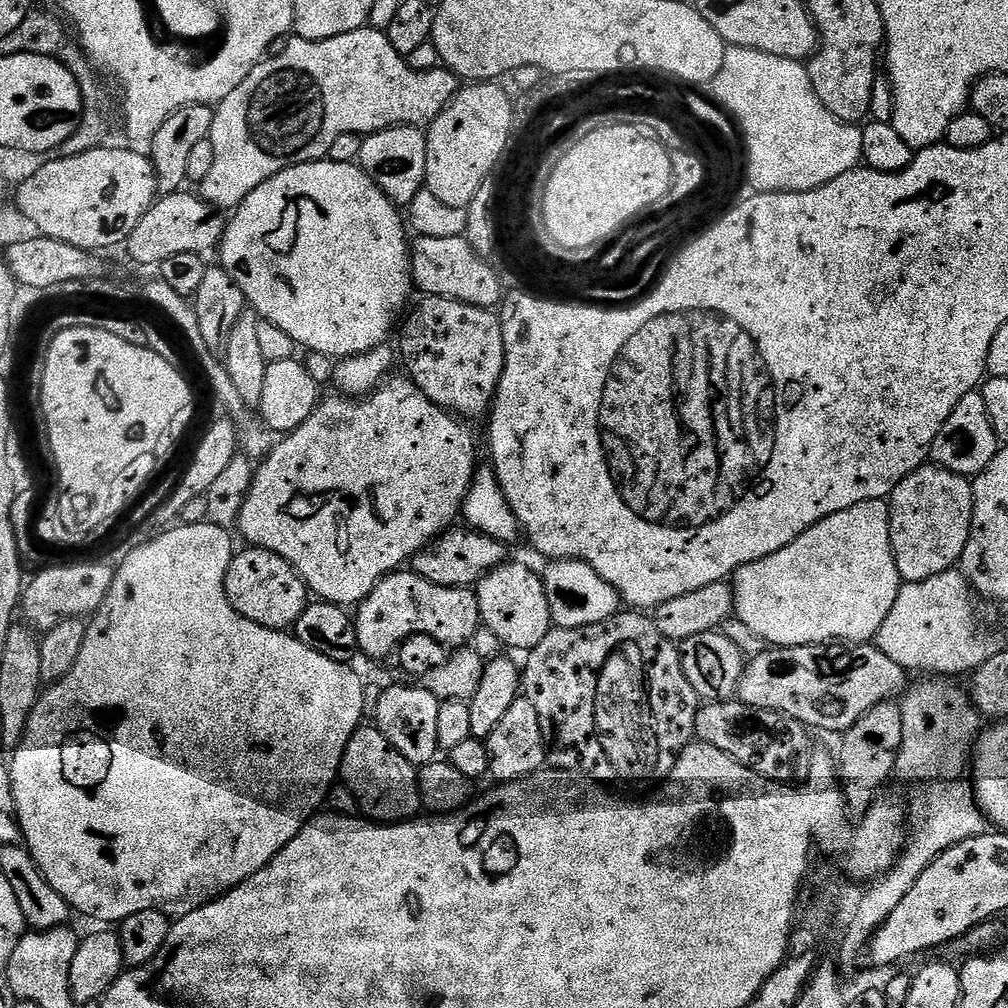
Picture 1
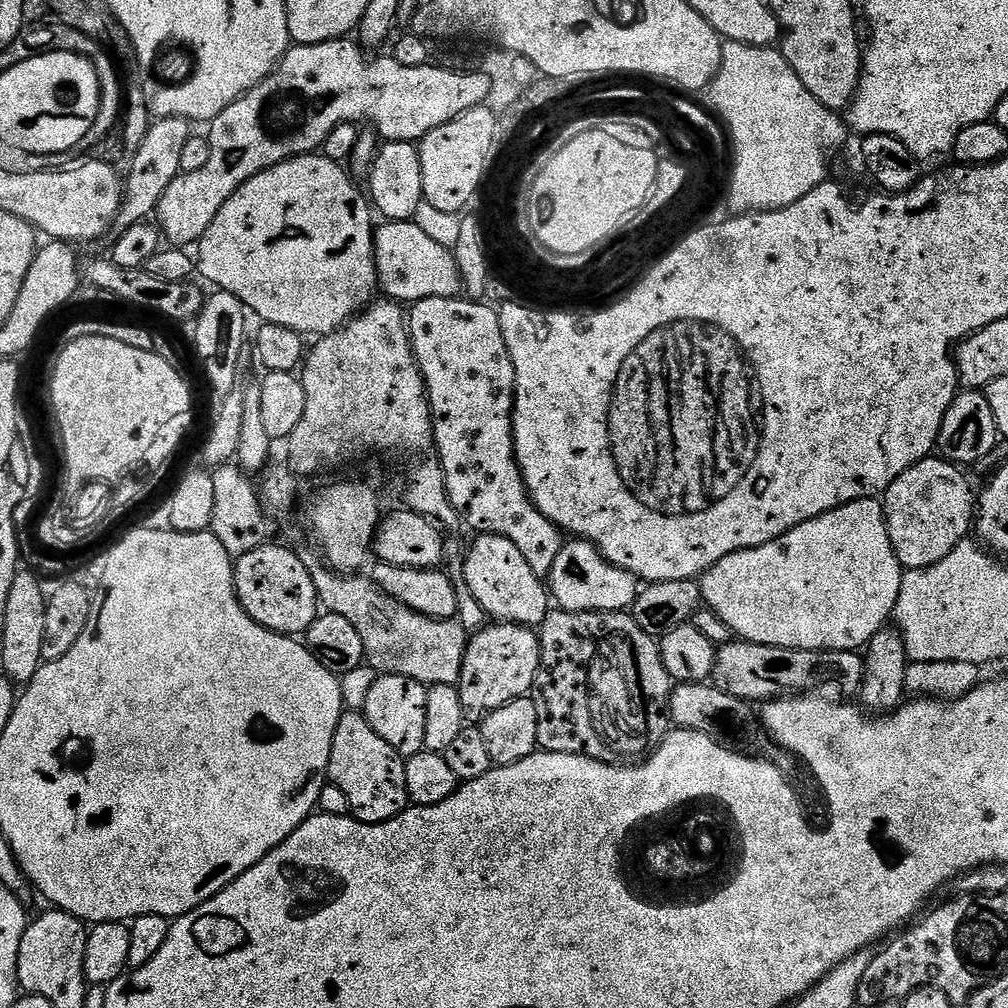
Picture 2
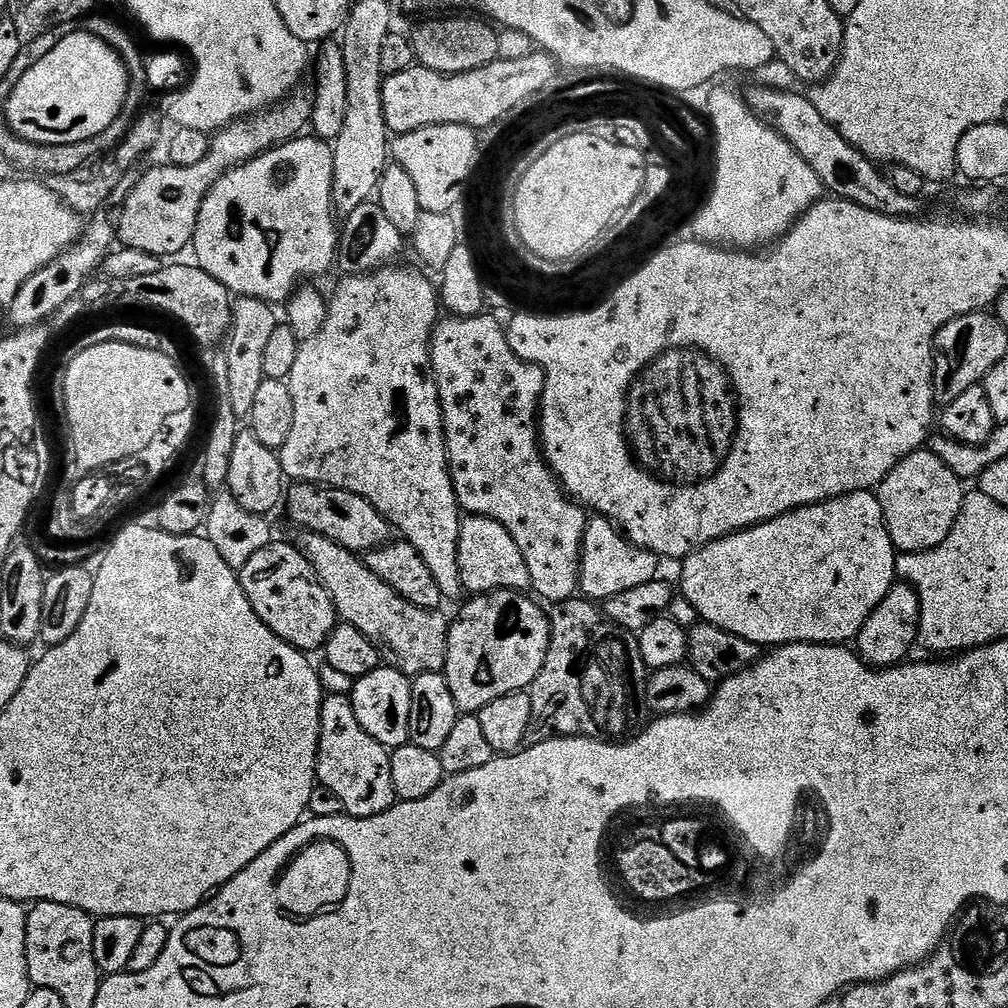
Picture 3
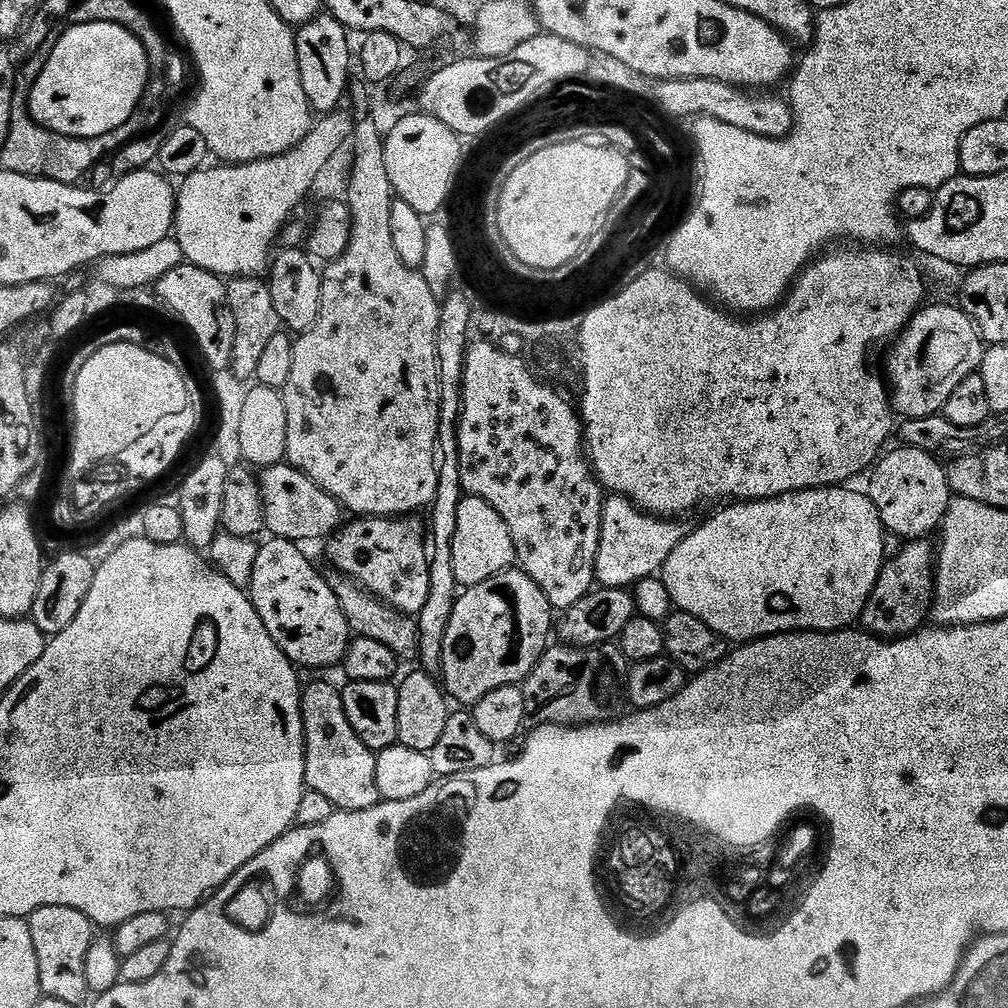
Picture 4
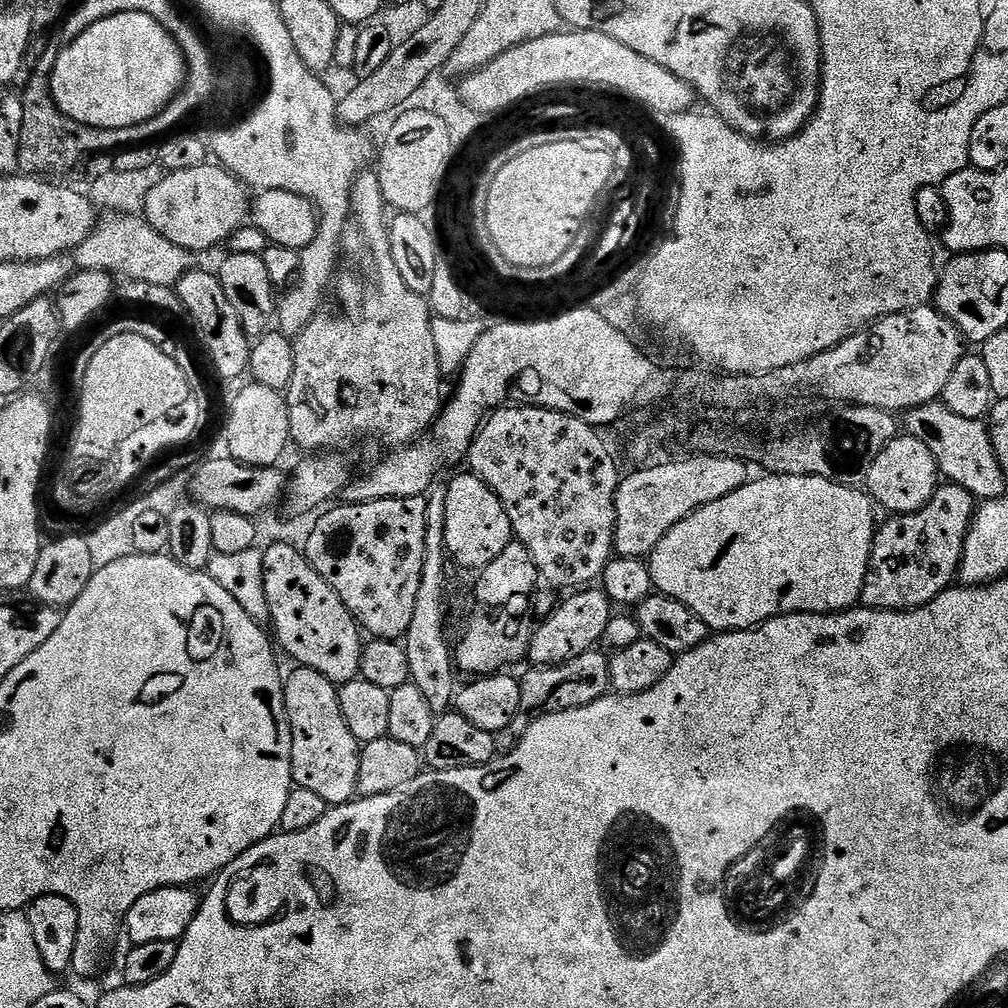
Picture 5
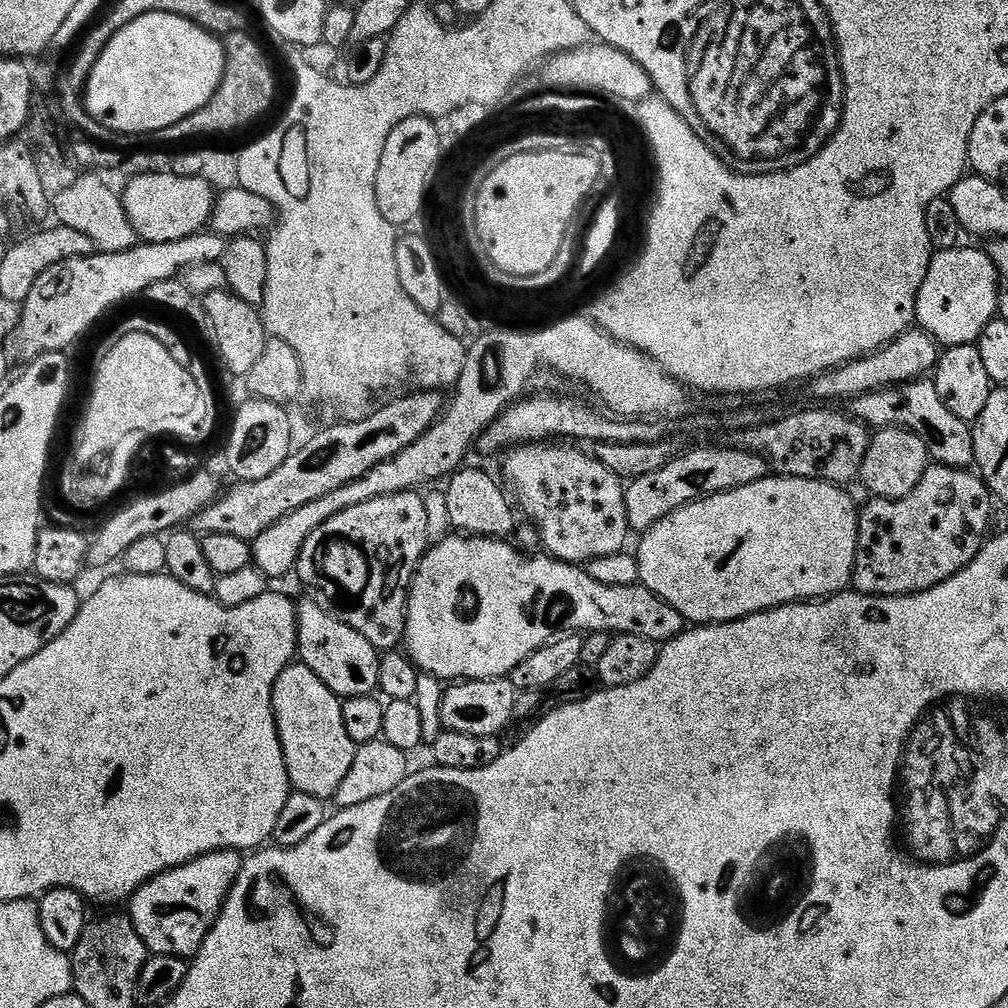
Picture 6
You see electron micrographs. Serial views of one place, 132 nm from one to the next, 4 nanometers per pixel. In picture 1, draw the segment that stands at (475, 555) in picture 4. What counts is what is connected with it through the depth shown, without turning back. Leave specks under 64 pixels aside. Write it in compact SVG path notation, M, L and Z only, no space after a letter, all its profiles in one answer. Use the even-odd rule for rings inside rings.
M505 562L495 572L483 576L480 583L475 585L474 591L478 598L481 625L494 630L494 634L498 634L500 643L505 649L517 648L521 654L527 654L531 652L534 646L538 646L538 642L542 642L542 638L546 638L546 634L554 625L550 614L550 602L546 602L546 590L544 589L541 573L539 571L531 572L524 564L512 563Z

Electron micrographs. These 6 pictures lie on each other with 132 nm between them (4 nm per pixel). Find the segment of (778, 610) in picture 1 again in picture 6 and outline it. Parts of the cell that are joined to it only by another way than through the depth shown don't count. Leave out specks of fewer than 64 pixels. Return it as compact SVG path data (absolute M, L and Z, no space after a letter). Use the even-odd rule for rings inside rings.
M769 474L758 482L750 482L750 486L738 486L734 490L704 496L701 500L683 504L681 508L666 514L666 518L662 518L654 527L643 533L639 537L640 549L635 549L634 552L640 571L639 583L649 588L654 594L658 594L658 598L670 602L670 606L674 606L674 610L678 610L678 614L682 614L685 621L692 626L734 622L738 618L746 618L750 614L758 614L778 606L798 604L802 600L822 600L825 596L837 596L839 592L845 591L852 584L859 521L858 504L852 501L851 494L841 485L827 484L821 480Z

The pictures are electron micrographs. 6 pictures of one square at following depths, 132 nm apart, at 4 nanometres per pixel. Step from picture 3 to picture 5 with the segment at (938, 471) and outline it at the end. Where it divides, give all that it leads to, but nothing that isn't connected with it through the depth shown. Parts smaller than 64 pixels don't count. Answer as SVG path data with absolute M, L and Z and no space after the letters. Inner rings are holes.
M907 434L897 435L895 440L890 441L886 450L874 458L874 466L870 466L866 481L867 491L873 501L888 514L905 516L911 512L922 510L938 487L938 469L934 454L926 450L918 438Z

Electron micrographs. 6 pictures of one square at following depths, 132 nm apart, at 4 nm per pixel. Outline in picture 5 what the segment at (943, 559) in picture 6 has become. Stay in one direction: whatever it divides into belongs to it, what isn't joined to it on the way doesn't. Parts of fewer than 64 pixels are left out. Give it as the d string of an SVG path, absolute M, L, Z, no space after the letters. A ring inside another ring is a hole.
M948 482L937 487L930 502L917 512L888 518L876 530L860 604L865 608L907 610L926 606L953 587L978 501L962 486Z

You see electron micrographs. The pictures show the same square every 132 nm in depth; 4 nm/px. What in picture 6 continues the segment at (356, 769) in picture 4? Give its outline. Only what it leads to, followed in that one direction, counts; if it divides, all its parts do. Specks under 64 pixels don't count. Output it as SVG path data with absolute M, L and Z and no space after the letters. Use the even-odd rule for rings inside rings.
M293 662L278 674L274 682L272 705L282 754L286 758L286 774L293 789L325 802L331 801L350 766L354 766L358 747L350 734L346 734L340 697L334 695L314 670Z

